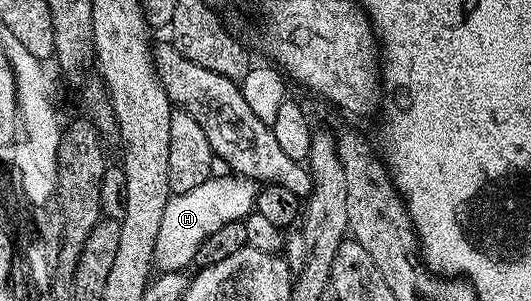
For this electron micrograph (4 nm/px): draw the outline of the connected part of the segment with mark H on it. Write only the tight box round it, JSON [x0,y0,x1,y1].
[154,176,256,271]

